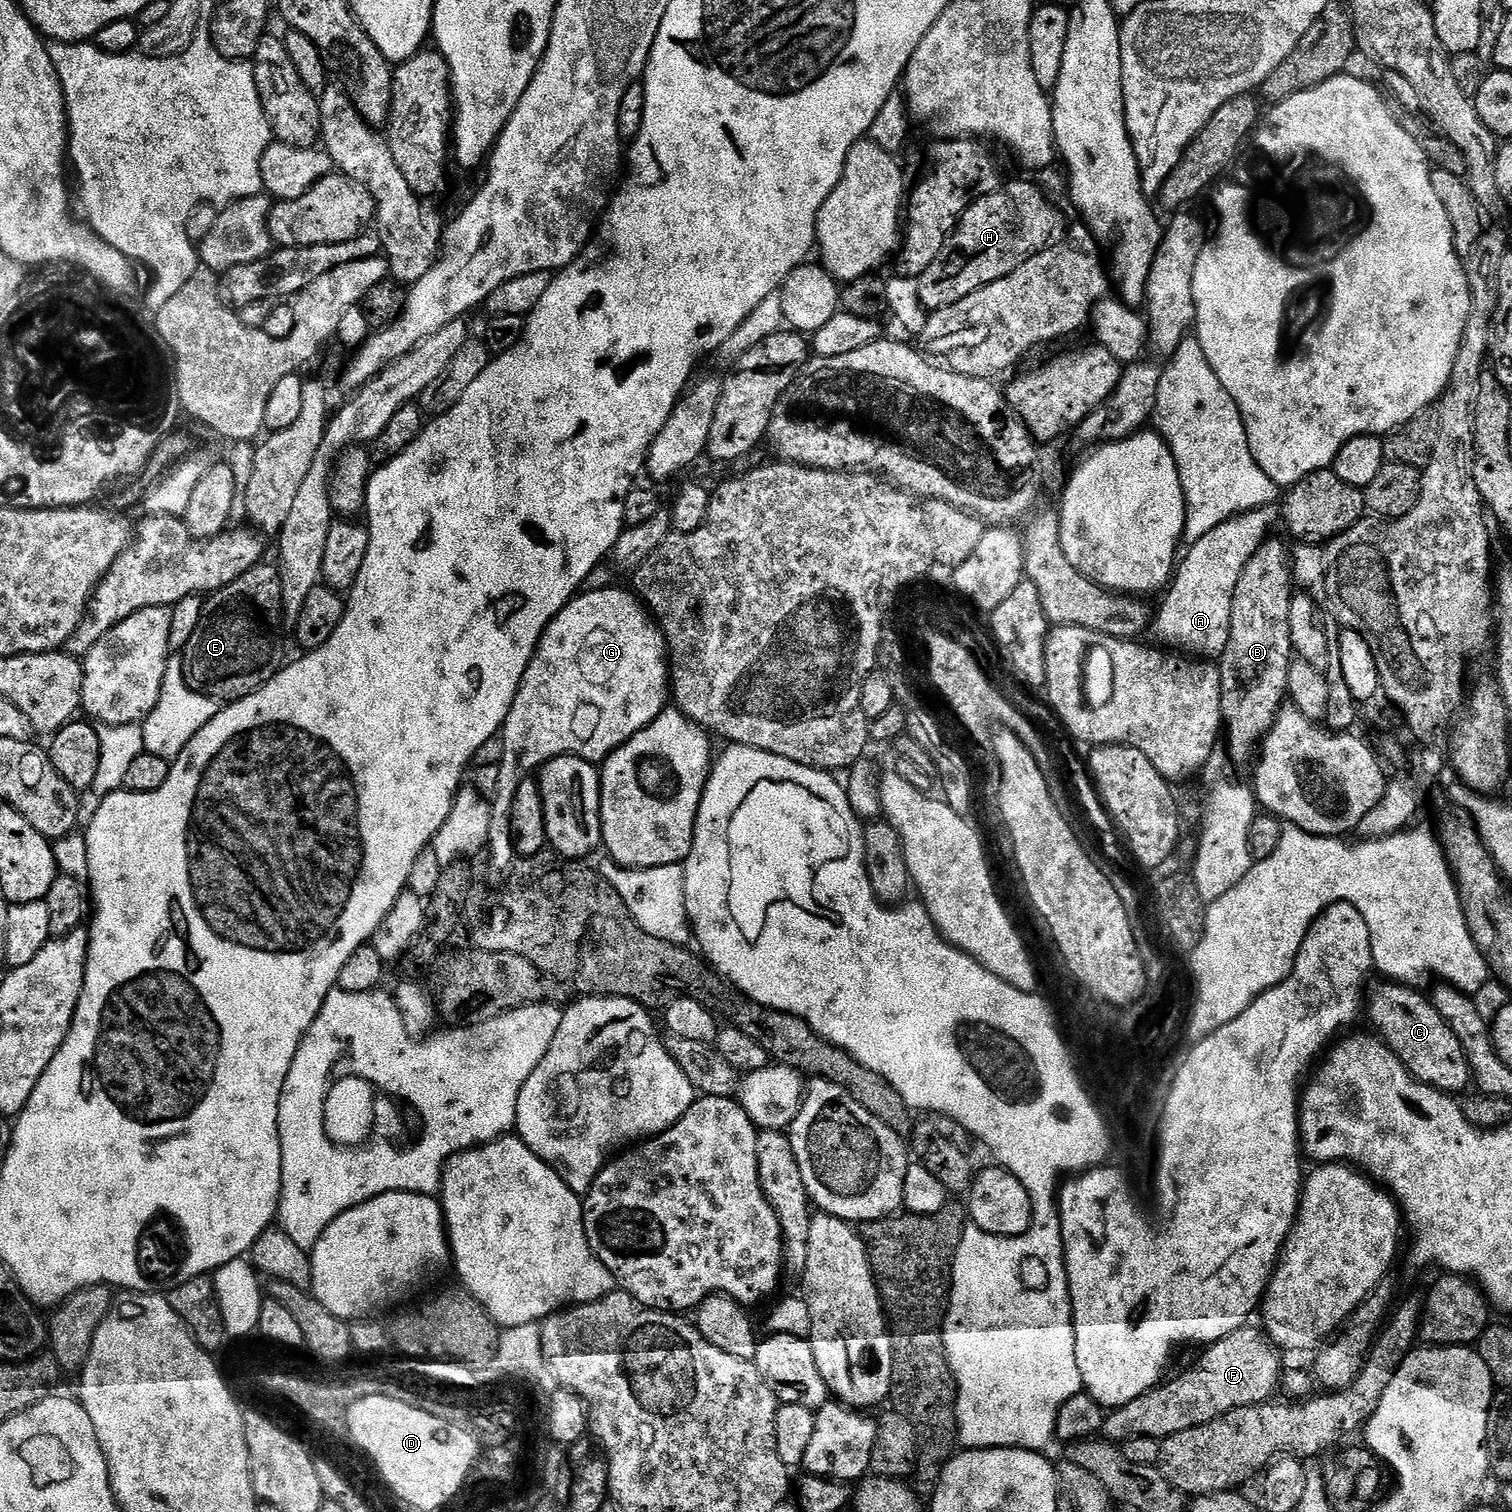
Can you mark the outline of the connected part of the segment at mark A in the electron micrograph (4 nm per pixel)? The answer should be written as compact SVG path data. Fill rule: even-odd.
M1277 505L1255 508L1253 511L1243 512L1232 516L1224 523L1220 523L1210 530L1209 534L1193 541L1189 545L1189 552L1179 561L1173 580L1165 593L1166 598L1154 616L1153 631L1171 649L1208 660L1223 657L1226 646L1229 645L1230 628L1233 620L1233 592L1238 586L1238 580L1245 570L1247 562L1264 545L1271 535L1270 530L1279 523L1282 512Z

